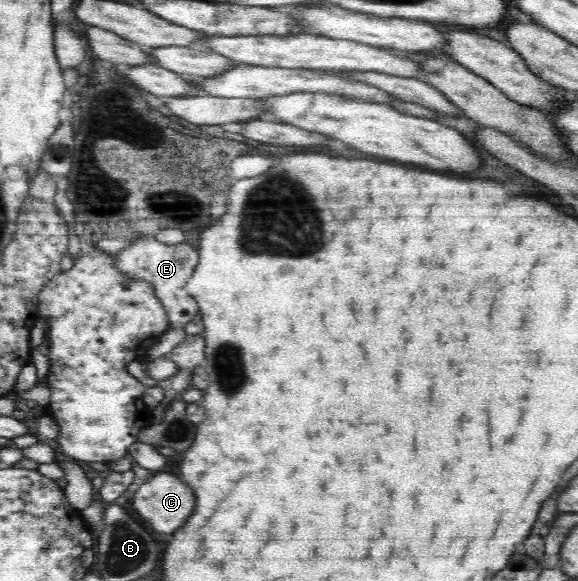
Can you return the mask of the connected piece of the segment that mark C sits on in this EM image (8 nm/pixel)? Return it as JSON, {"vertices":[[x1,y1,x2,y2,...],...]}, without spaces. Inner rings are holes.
{"vertices":[[159,473,153,479,148,477,146,481,141,483,132,498,135,513,140,515,141,519,145,519,153,529,157,529,161,533,175,533,179,527,183,527,187,523,187,519,191,517,193,507,195,507,193,489,187,483,183,483,179,477,173,477,169,473]]}

